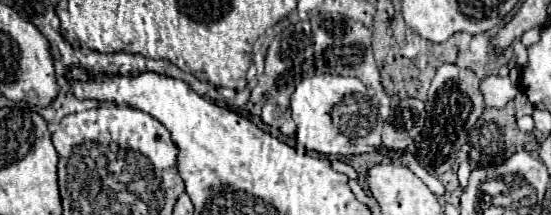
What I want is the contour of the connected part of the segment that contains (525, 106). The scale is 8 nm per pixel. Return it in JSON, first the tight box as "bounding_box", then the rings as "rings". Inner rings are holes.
{"bounding_box":[513,92,533,118],"rings":[[[519,92],[513,102],[515,102],[515,118],[521,118],[525,114],[533,114],[533,106],[531,106],[531,102],[527,100],[527,96],[523,92]]]}

